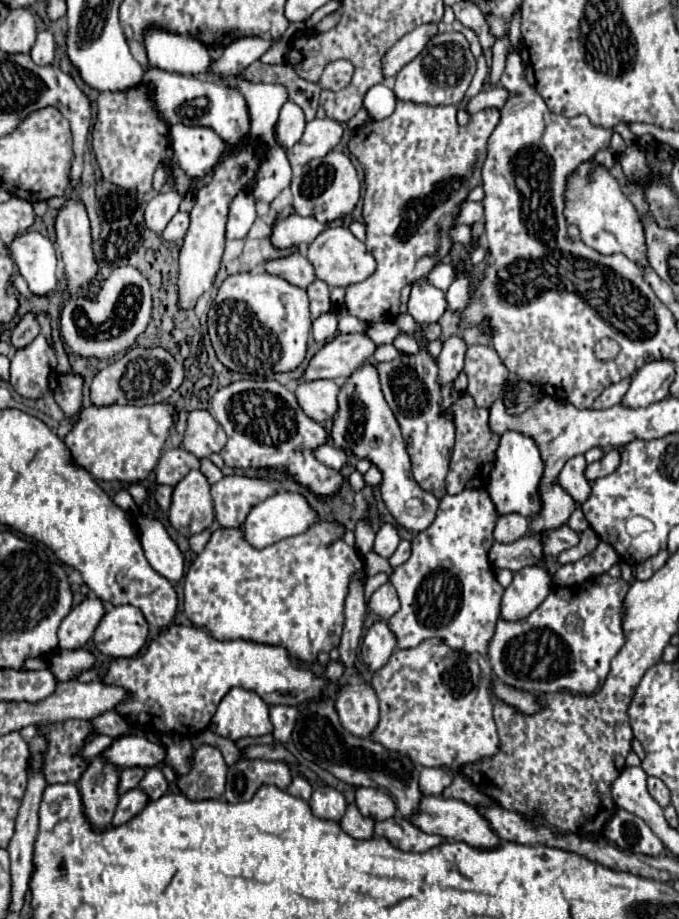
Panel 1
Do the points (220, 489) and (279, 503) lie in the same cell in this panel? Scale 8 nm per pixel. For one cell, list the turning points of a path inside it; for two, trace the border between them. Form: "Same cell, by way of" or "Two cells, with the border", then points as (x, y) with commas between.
Two cells, with the border (243, 527), (250, 510), (254, 506), (261, 504), (270, 496), (281, 491)

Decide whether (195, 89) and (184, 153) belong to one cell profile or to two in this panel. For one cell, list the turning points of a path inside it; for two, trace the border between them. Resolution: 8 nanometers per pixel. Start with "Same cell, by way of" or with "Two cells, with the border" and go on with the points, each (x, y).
Two cells, with the border (170, 126), (177, 123), (182, 123), (186, 126), (207, 126), (212, 128), (224, 140), (227, 146)

